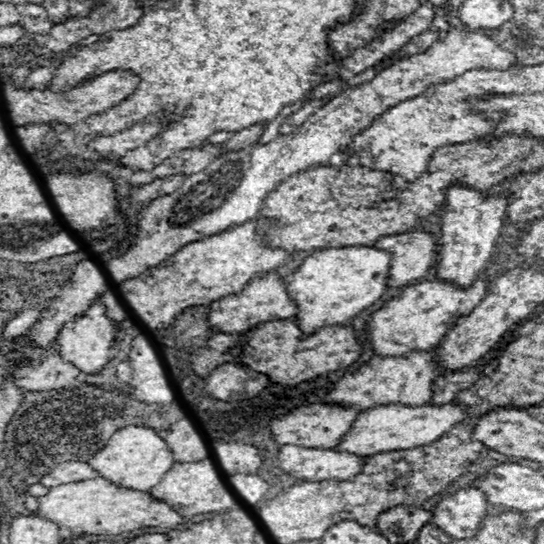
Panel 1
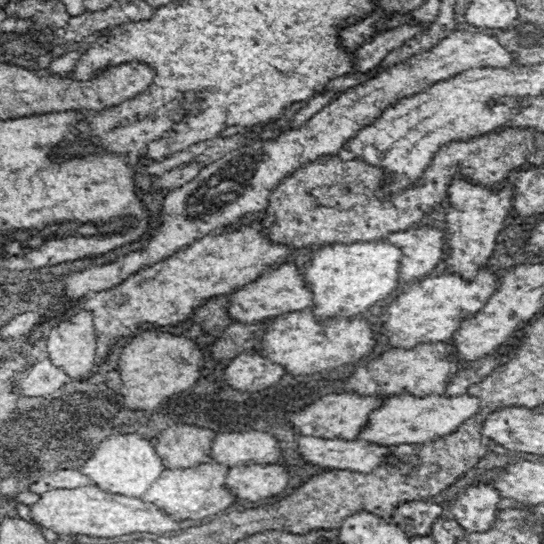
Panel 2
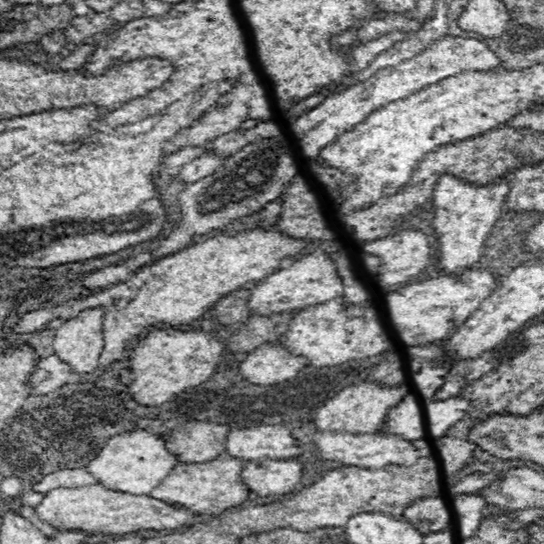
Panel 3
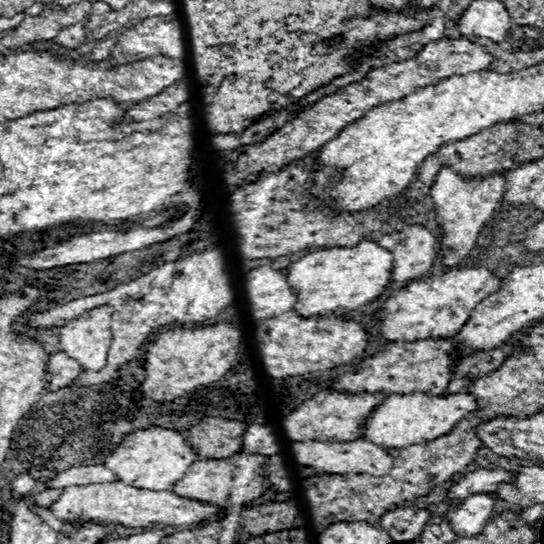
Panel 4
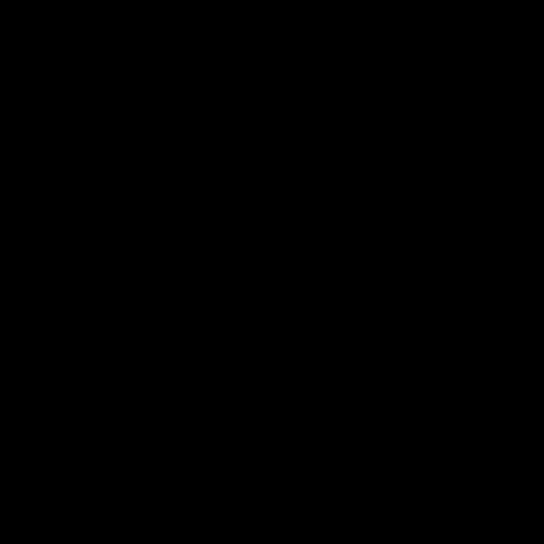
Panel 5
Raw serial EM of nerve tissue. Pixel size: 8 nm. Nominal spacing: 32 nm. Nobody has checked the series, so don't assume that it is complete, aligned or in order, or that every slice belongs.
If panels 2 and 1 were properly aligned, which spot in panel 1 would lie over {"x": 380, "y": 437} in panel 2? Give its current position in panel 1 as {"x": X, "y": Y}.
{"x": 366, "y": 445}

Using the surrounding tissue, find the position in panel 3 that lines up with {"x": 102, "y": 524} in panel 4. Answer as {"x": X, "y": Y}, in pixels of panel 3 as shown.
{"x": 87, "y": 527}

